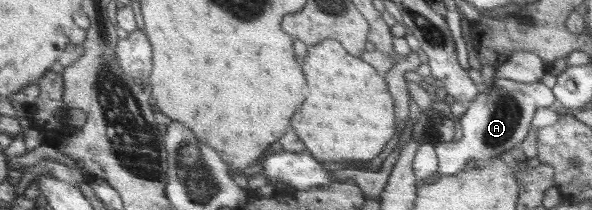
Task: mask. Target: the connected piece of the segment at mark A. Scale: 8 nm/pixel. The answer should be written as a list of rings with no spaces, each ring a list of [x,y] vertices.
[[[493,77],[479,91],[475,100],[467,104],[467,111],[459,118],[461,139],[441,142],[434,147],[438,156],[438,174],[451,175],[463,171],[470,161],[486,163],[504,152],[518,147],[526,138],[535,111],[543,107],[558,107],[555,95],[541,81],[520,83]]]

